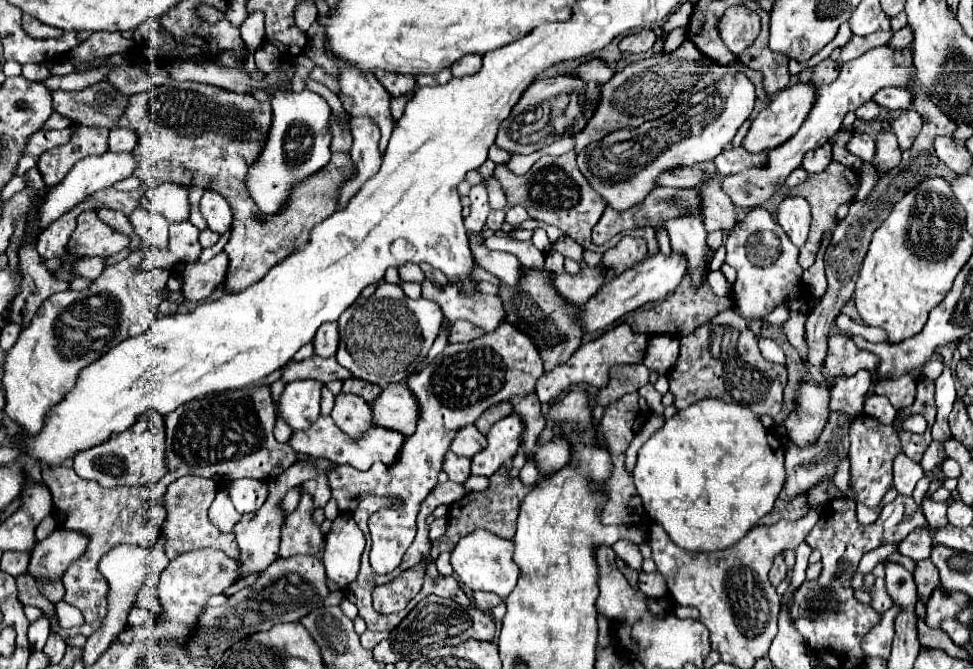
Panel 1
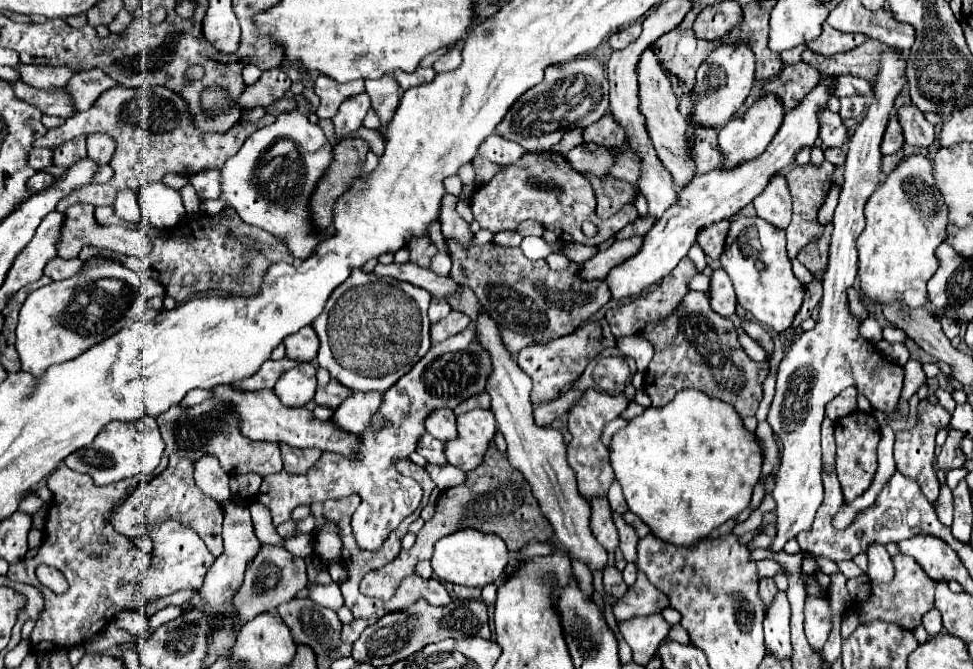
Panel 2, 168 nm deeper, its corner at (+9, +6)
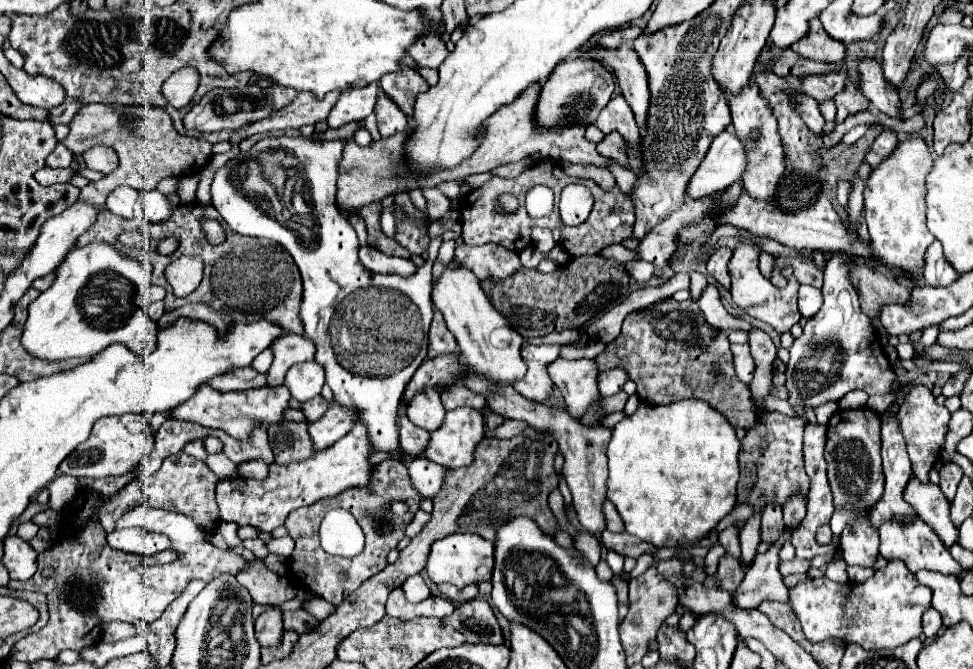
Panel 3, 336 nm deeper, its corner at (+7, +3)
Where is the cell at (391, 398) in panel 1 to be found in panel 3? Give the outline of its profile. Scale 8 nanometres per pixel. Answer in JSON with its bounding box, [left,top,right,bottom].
[309,404,355,450]

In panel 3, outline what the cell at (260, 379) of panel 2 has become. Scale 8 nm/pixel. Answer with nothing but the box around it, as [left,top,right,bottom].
[207,366,267,392]

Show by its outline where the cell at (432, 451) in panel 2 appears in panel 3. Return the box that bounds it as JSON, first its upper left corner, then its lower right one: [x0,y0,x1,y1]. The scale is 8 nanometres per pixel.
[399,408,429,456]

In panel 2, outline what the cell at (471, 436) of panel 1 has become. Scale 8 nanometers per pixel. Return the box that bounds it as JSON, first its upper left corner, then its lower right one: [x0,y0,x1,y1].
[425,409,457,443]

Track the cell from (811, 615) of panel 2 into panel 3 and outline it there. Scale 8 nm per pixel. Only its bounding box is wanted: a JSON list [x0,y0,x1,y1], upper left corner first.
[789,560,931,650]

